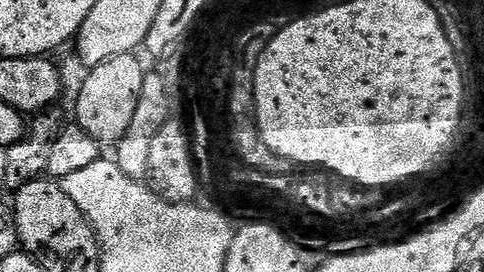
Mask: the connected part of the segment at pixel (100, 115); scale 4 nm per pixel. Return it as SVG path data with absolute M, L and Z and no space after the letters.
M127 52L110 58L87 73L84 85L76 96L75 123L80 125L90 138L100 141L101 145L112 146L126 134L130 122L134 122L134 110L138 110L138 94L142 91L142 78L146 71L140 65L139 55Z

